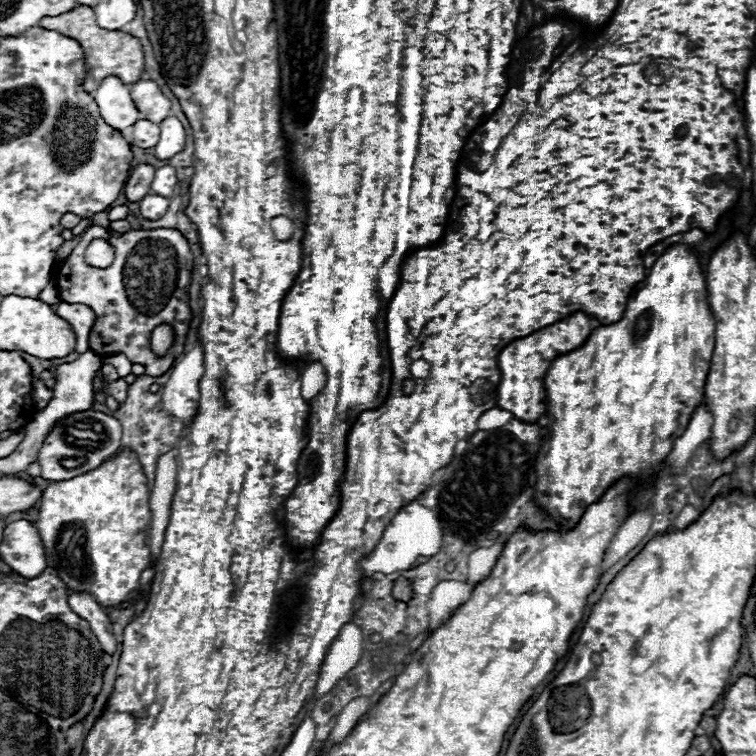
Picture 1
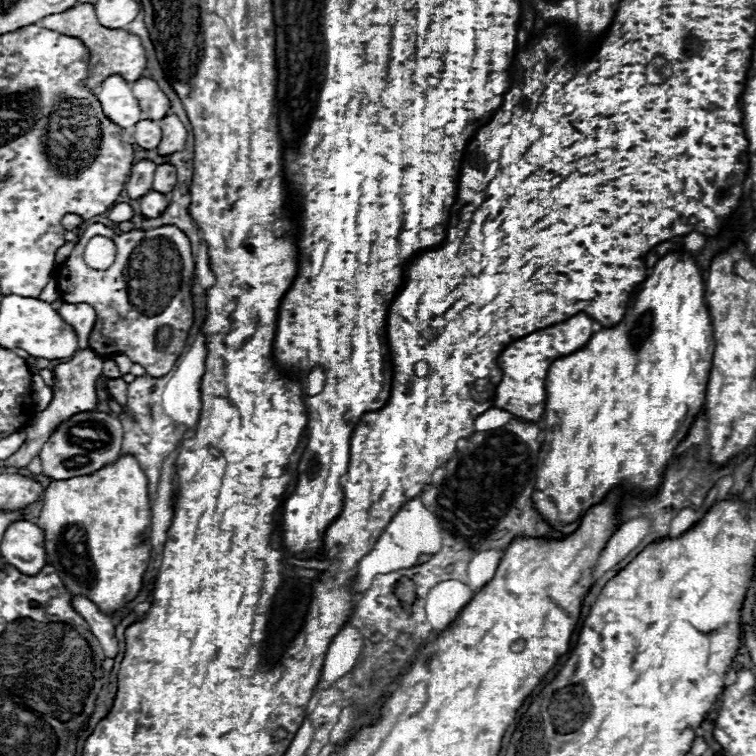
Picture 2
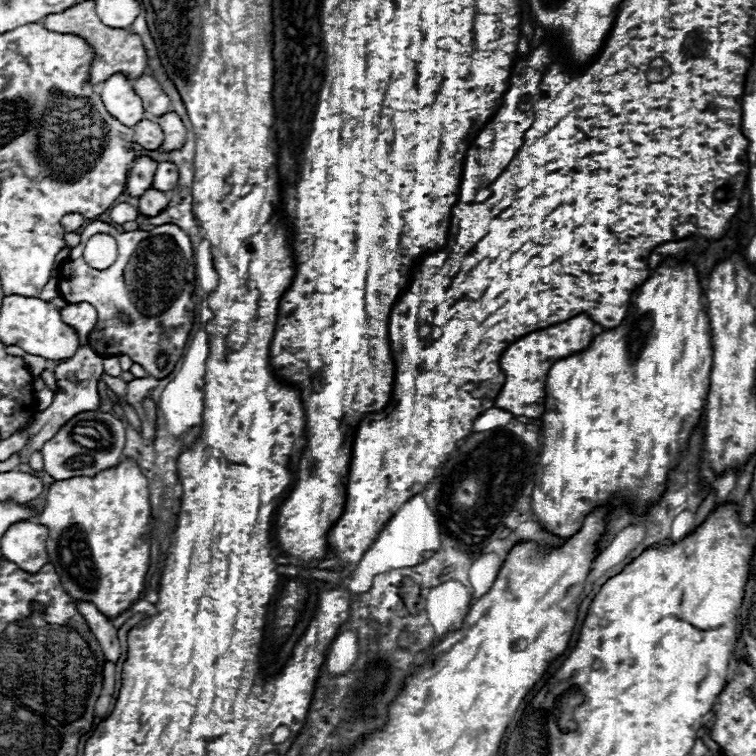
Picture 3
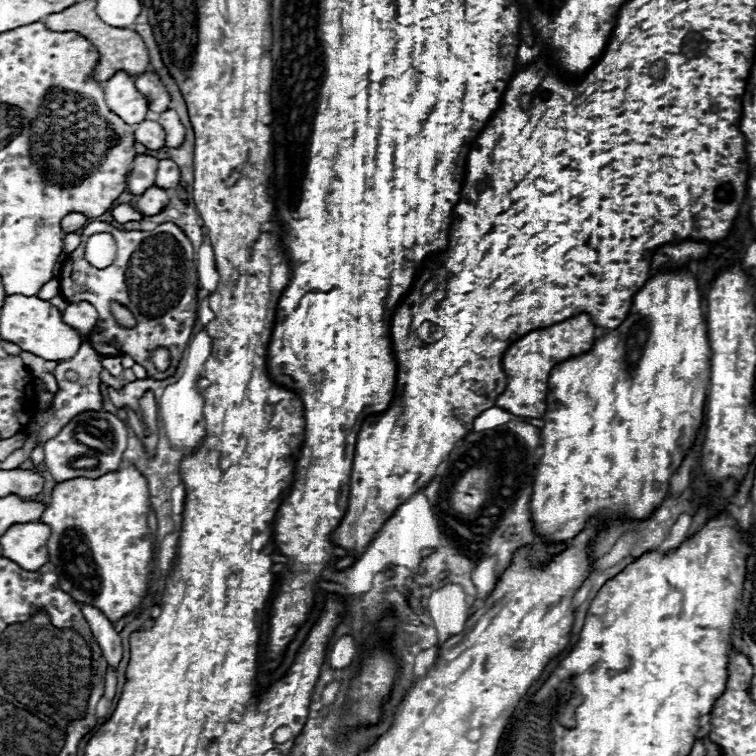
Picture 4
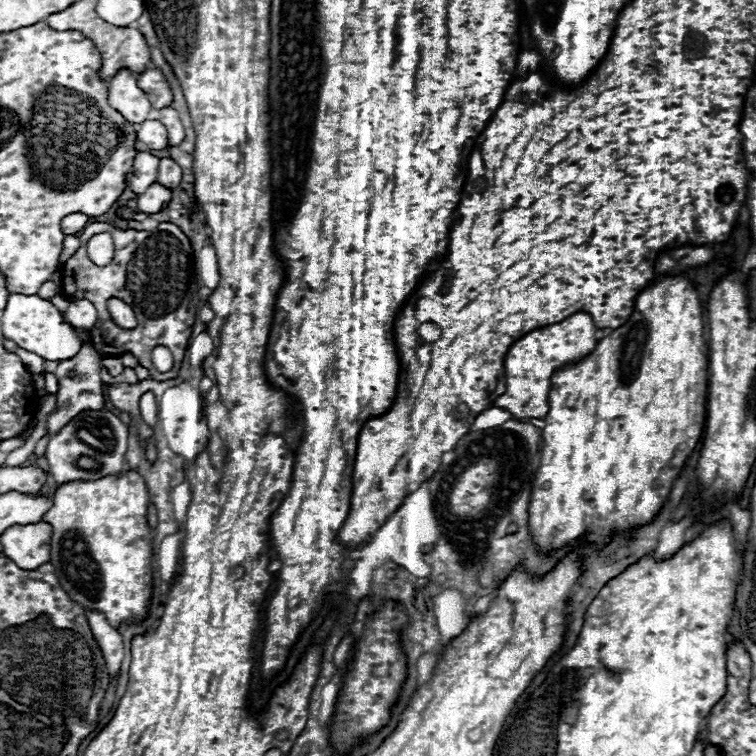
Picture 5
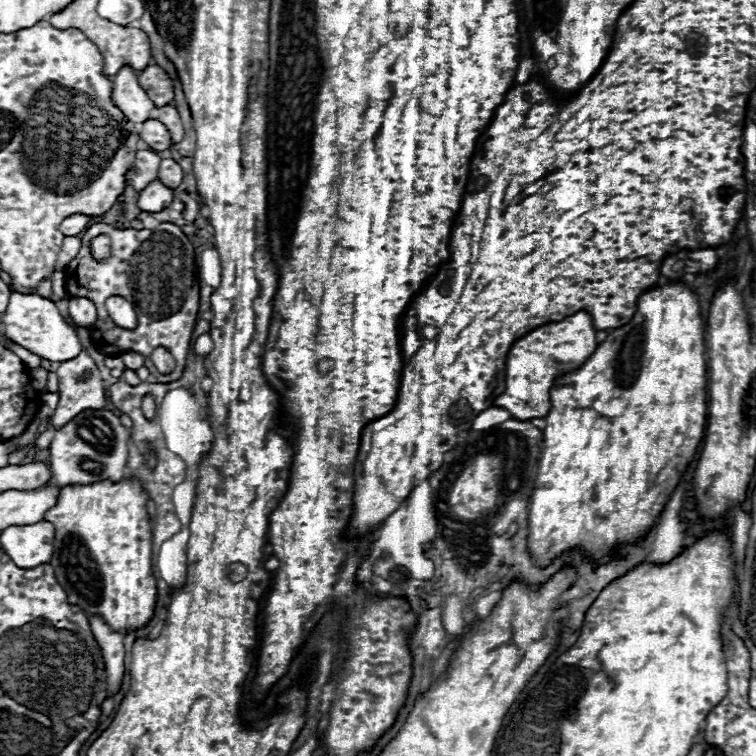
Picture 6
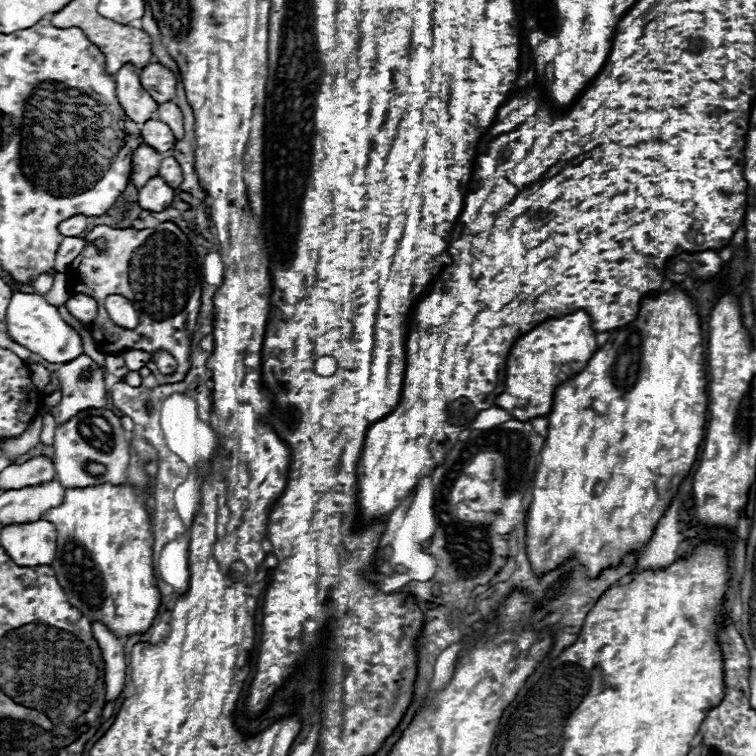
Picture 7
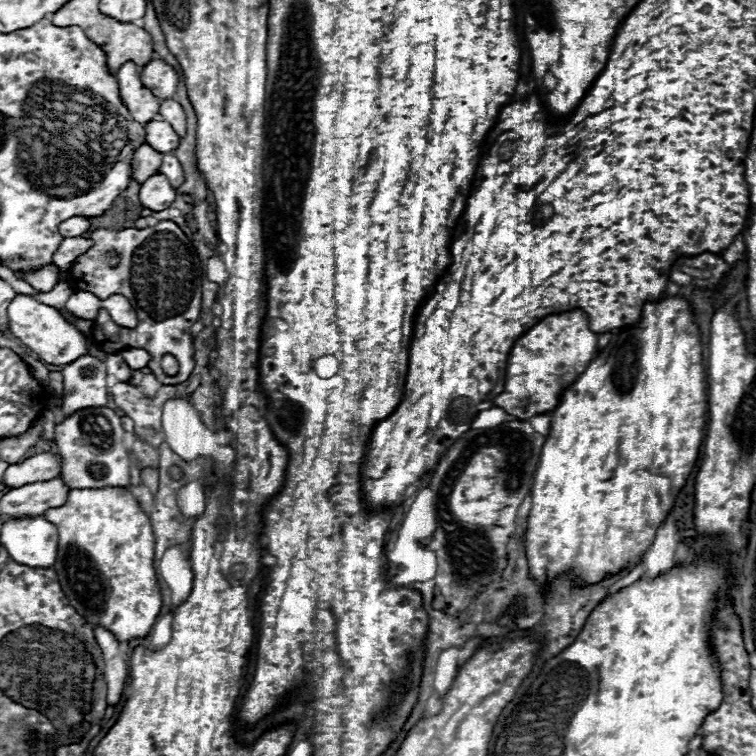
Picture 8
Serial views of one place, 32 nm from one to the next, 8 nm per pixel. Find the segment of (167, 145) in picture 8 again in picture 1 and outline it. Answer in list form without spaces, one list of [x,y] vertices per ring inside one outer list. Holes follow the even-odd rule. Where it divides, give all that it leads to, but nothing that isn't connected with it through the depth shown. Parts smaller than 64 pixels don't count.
[[[138,120],[134,126],[134,144],[140,148],[154,148],[160,140],[158,124],[150,120]]]

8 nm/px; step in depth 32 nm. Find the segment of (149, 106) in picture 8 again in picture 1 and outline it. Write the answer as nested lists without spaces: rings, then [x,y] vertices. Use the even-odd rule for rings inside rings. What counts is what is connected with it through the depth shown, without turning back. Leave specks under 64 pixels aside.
[[[118,76],[104,78],[94,92],[94,100],[98,102],[102,118],[106,118],[106,122],[116,130],[126,130],[140,120],[140,112],[130,96],[130,86],[126,86]]]

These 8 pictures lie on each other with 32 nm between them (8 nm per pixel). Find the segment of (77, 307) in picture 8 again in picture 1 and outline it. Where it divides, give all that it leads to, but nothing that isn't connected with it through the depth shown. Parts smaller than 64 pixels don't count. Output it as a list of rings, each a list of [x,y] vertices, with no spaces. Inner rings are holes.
[[[60,302],[56,306],[56,310],[58,310],[60,318],[66,318],[66,322],[70,322],[70,326],[74,326],[74,334],[78,334],[78,352],[86,352],[88,336],[96,322],[94,310],[86,304],[66,304],[66,302]]]

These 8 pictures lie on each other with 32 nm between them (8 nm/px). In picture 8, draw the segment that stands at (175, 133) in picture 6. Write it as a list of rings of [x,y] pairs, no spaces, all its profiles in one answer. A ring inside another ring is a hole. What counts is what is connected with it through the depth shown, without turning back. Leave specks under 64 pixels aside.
[[[174,98],[162,100],[160,118],[170,122],[170,126],[174,126],[174,130],[178,130],[178,136],[186,134],[186,114],[184,114],[184,108],[180,106],[178,100],[174,100]]]

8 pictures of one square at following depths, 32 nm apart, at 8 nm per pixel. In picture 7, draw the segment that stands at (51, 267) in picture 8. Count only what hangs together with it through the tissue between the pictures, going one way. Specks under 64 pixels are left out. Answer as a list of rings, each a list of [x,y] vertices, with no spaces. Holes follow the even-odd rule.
[[[52,270],[52,272],[44,272],[44,274],[40,274],[40,276],[32,282],[36,294],[46,294],[46,292],[50,292],[52,284],[54,284],[54,270]]]

